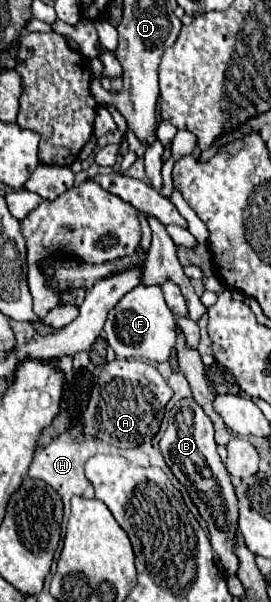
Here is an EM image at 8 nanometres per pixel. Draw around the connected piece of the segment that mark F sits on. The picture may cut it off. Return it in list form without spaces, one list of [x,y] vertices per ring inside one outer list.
[[[136,286],[132,292],[128,292],[116,304],[116,308],[108,312],[104,334],[118,358],[146,358],[152,364],[168,362],[170,352],[176,346],[176,324],[174,314],[164,302],[160,286]]]

